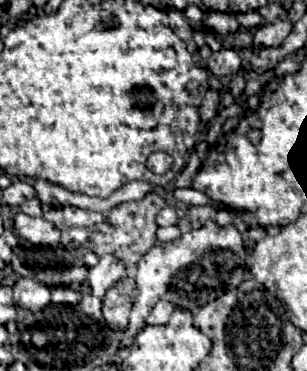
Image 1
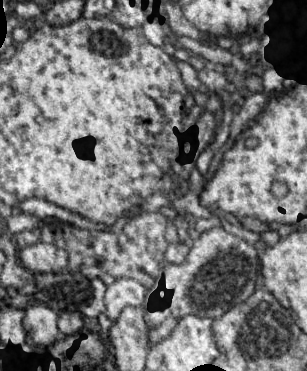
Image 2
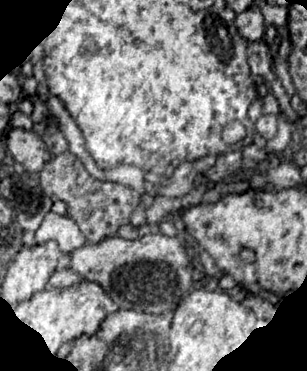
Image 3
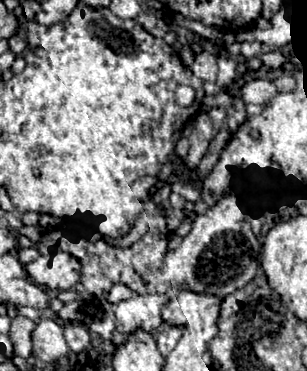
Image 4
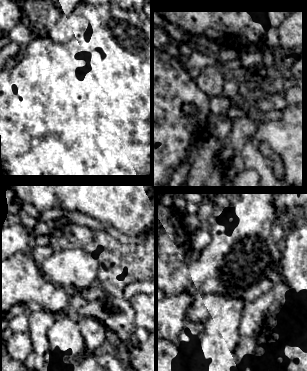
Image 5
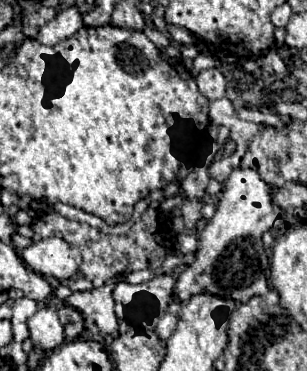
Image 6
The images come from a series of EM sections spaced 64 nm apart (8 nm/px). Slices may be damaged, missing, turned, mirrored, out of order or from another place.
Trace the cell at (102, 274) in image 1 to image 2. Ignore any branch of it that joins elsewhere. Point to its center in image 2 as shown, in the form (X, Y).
(127, 292)

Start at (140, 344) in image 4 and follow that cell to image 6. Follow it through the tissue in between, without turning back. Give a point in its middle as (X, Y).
(139, 354)

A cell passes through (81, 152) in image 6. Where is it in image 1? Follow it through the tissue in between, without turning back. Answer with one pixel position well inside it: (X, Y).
(80, 99)

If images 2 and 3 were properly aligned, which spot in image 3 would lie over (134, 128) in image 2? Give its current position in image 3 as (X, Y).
(179, 111)

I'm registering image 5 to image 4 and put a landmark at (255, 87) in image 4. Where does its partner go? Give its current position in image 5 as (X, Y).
(259, 97)

